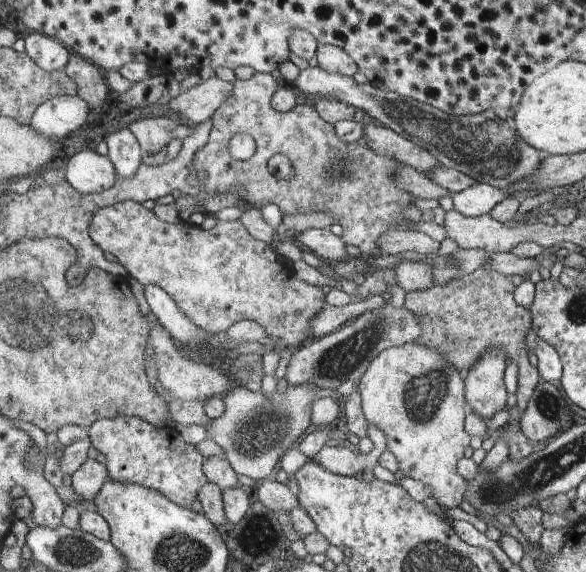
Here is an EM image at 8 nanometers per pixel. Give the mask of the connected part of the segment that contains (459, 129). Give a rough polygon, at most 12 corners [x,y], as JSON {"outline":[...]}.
{"outline":[[300,71],[294,86],[364,110],[446,166],[506,190],[542,161],[492,115],[458,117],[372,83]]}

